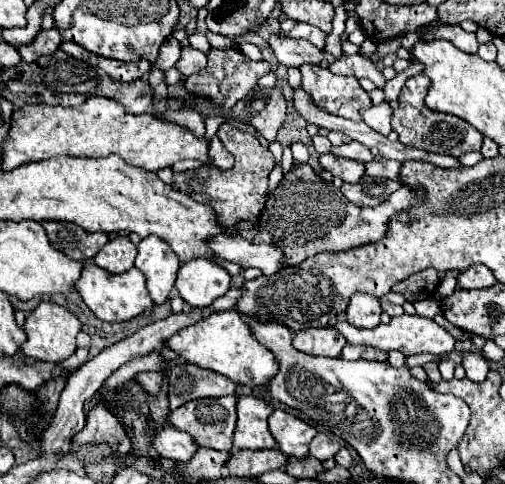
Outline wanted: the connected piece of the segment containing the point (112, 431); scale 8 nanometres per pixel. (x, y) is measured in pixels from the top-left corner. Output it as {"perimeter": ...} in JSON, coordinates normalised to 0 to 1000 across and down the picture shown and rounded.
{"perimeter":[[[196,831],[172,851],[172,876],[156,897],[149,897],[145,917],[160,921],[164,913],[212,913],[228,921],[236,938],[251,938],[259,930],[259,909],[240,864],[224,855],[208,831]]]}

